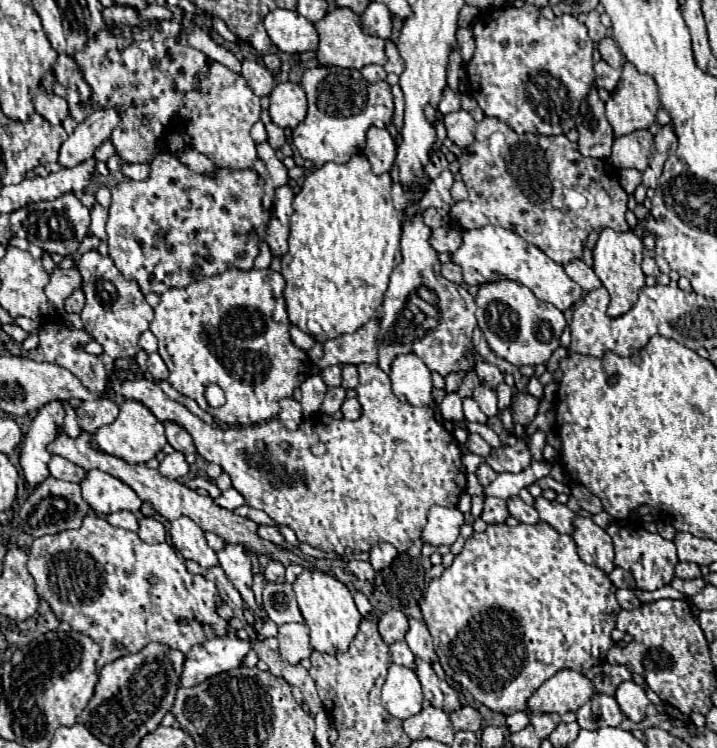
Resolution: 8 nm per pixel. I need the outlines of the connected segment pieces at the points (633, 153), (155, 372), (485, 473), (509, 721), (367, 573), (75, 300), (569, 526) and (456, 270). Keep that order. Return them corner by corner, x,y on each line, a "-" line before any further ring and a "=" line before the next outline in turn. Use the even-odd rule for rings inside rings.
636,130
632,134
614,140
610,162
616,168
646,170
654,154
654,136
648,130
=
154,352
154,354
148,356
148,372
150,372
150,376
156,378
156,380
166,380
166,378
168,378
168,368
166,368
166,364
164,364
164,360
160,358
158,352
=
484,462
478,466
478,470
476,470
476,476
478,476
478,482
482,484
482,486
488,486
490,482
494,482
496,480
496,472
490,468
490,466
484,466
=
514,712
514,714
510,714
508,718
506,718
506,726
508,726
508,730
510,732
520,732
522,728
526,728
528,726
528,714
526,712
=
350,560
348,562
348,568
360,578
360,580
370,580
374,578
374,568
370,566
370,562
364,562
364,560
=
82,290
72,292
68,296
68,300
66,300
66,312
82,312
84,302
86,302
86,298
84,298
84,292
=
536,498
536,510
540,514
540,520
550,524
554,530
558,530
560,534
572,534
574,532
574,518
576,514
560,502
550,502
546,498
=
448,262
442,266
442,274
444,278
448,278
450,282
462,282
462,268
454,262

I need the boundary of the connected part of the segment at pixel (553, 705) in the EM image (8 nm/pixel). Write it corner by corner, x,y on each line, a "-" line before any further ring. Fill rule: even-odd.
560,670
548,678
526,702
528,714
566,714
576,712
588,698
592,698
592,682
576,670

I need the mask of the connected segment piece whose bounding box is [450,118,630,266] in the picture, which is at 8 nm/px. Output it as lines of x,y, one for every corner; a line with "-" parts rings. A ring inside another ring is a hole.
484,118
476,126
474,144
462,150
458,162
462,180
470,196
468,200
456,202
450,208
450,216
452,222
460,224
464,230
482,228
488,224
502,226
522,236
528,244
540,248
548,258
562,266
582,258
586,238
592,230
630,230
624,218
628,194
620,186
614,166
602,162
600,170
596,166
596,160
584,158
578,152
578,146
564,134
516,134
498,118
-
492,132
502,132
506,136
510,160
494,158
490,154
488,138
-
566,188
580,192
586,198
586,206
580,210
570,210
564,202

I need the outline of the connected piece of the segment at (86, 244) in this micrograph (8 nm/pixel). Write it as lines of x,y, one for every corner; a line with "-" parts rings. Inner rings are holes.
87,235
86,238
80,243
78,250
73,254
76,261
79,261
83,254
92,250
98,249
100,239
94,235

